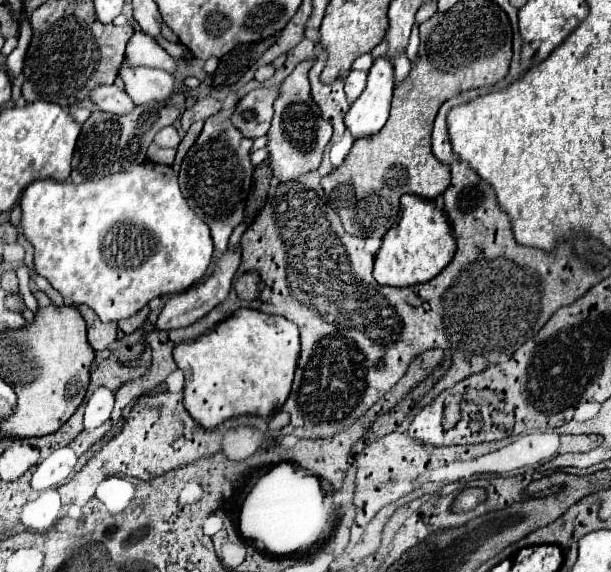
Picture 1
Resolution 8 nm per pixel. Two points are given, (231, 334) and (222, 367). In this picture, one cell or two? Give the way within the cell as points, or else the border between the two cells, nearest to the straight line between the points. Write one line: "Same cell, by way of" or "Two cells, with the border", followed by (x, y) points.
Same cell, by way of (227, 351)

